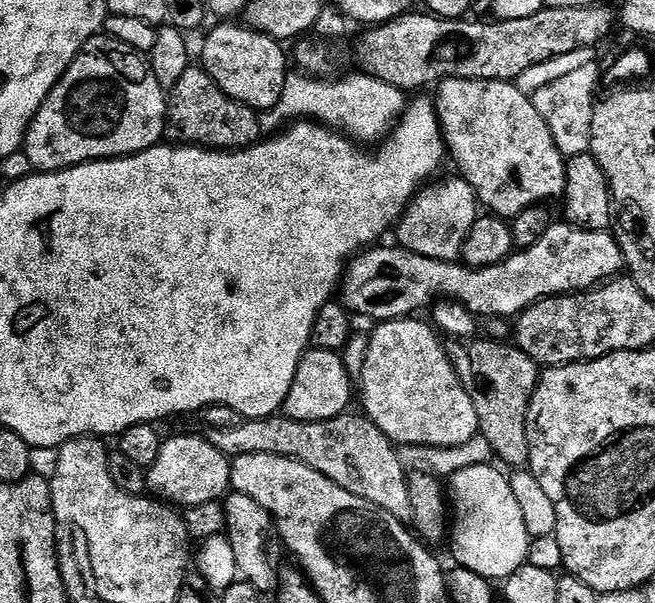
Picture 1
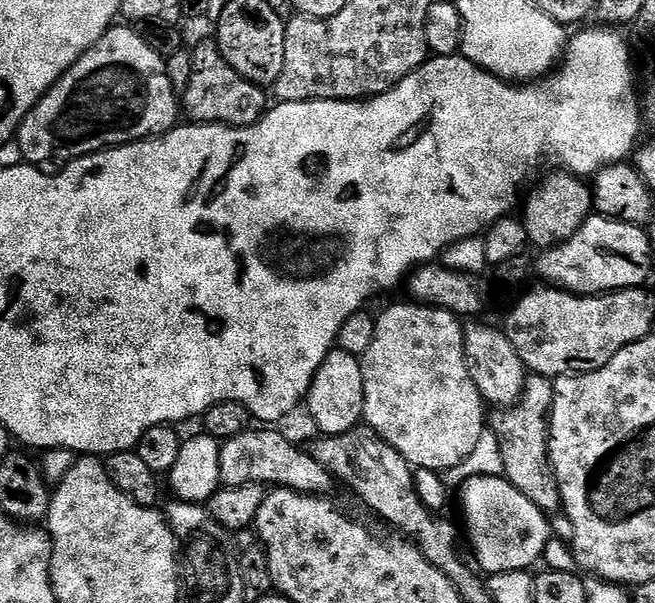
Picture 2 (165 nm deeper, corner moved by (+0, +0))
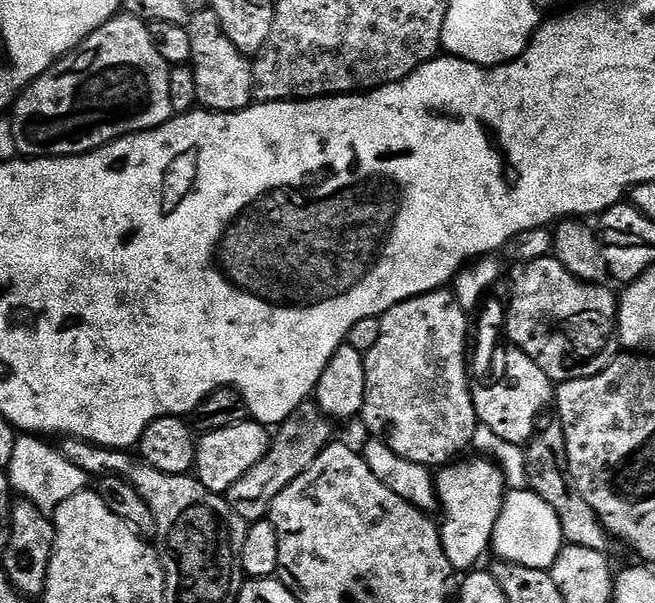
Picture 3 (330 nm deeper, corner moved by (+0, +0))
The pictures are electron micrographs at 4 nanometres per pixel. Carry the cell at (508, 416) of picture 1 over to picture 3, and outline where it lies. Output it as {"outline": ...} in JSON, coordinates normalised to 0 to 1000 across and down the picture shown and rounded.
{"outline":[[[852,700],[835,703],[829,705],[827,715],[803,743],[811,814],[820,816],[827,833],[840,833],[846,852],[852,852],[858,866],[861,894],[869,904],[927,917],[928,900],[931,900],[928,881],[913,859],[913,852],[907,852],[907,839],[901,839],[895,826],[889,826],[889,819],[873,801],[873,786],[867,781],[864,720]]]}

